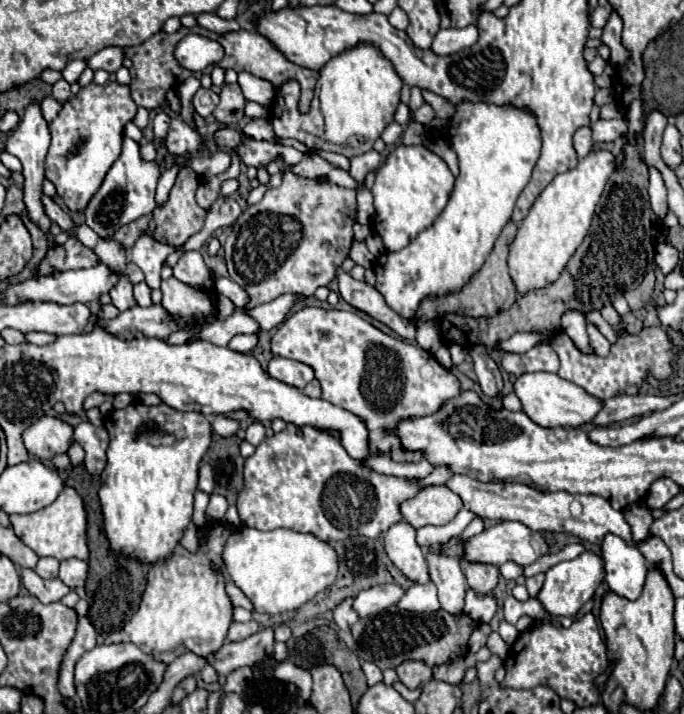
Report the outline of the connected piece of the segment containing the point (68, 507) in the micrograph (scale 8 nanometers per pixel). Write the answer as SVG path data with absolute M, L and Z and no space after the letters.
M64 486L60 496L48 508L42 508L32 514L12 514L10 522L16 536L26 546L30 546L38 556L52 556L56 560L68 560L68 558L88 560L86 512L84 512L82 498L70 486Z

